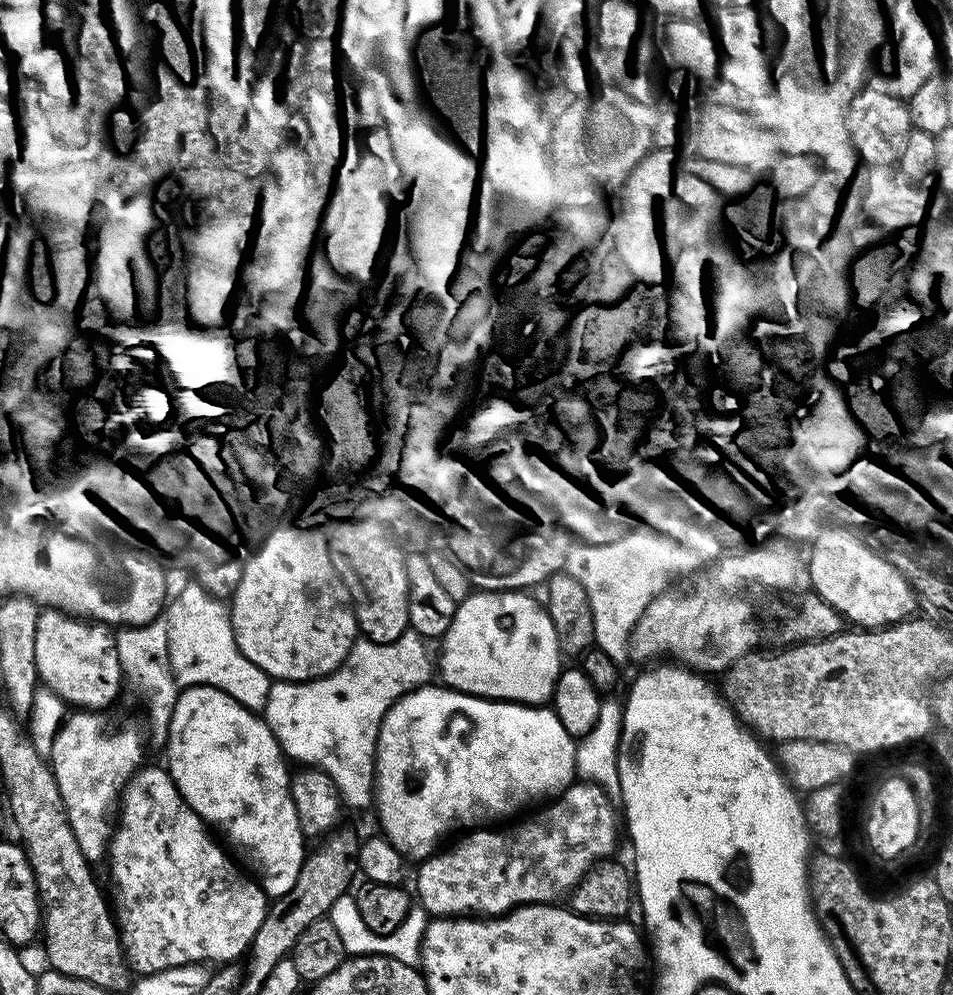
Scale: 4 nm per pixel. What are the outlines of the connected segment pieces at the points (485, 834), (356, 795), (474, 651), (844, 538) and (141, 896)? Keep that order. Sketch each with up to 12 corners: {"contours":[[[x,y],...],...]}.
{"contours":[[[574,782],[521,824],[419,861],[432,918],[569,893],[616,848],[604,789]],[[419,634],[357,639],[319,680],[273,683],[262,711],[289,761],[343,803],[373,803],[392,703],[425,687]],[[524,590],[459,601],[438,656],[469,696],[544,706],[562,671]],[[839,527],[810,582],[849,625],[899,624],[918,601],[903,571]],[[167,767],[106,865],[136,974],[249,951],[270,907]]]}

